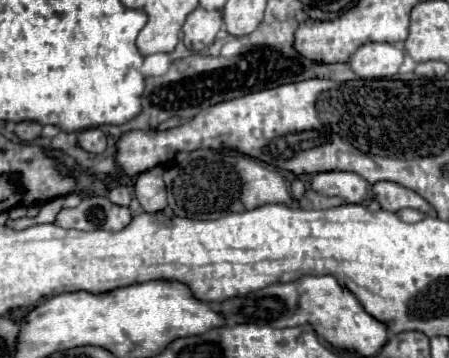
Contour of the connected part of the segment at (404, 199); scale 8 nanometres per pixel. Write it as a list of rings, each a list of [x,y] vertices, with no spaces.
[[[377,182],[373,184],[373,198],[381,204],[383,210],[399,212],[403,208],[415,208],[425,214],[431,212],[431,204],[421,198],[415,190],[409,190],[397,182]]]

